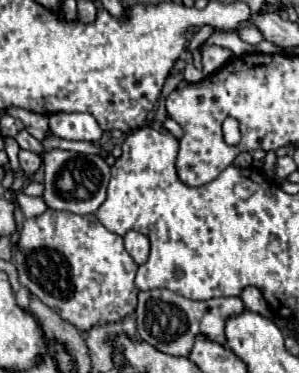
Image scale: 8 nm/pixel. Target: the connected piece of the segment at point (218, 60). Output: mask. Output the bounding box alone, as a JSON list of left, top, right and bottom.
[201,46,233,76]

